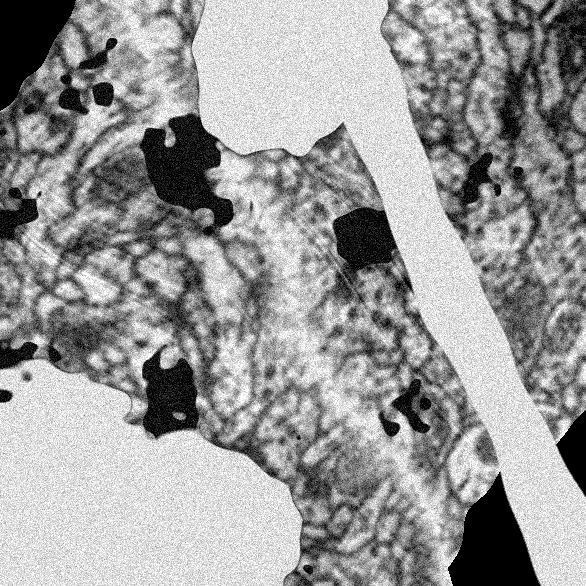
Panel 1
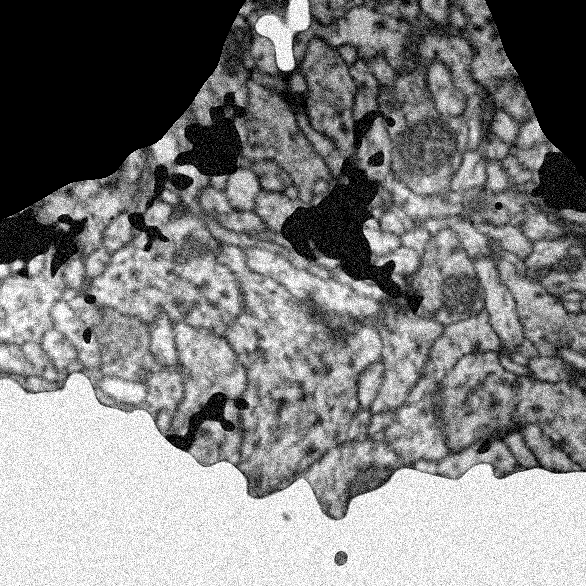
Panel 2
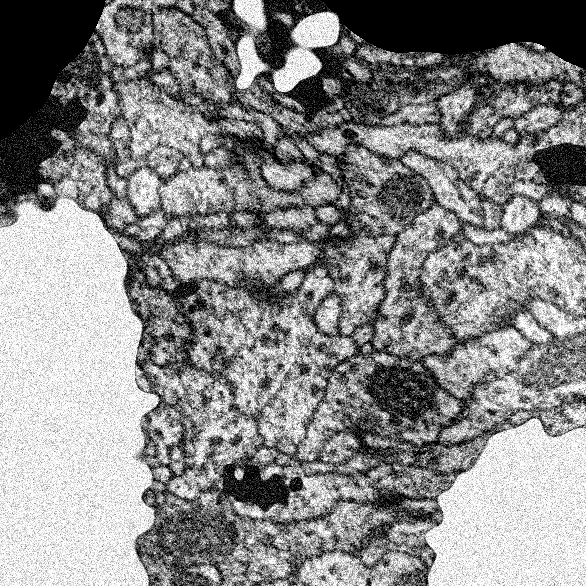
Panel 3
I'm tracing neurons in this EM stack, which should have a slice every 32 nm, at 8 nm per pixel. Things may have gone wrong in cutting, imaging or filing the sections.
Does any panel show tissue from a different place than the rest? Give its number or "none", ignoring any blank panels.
none

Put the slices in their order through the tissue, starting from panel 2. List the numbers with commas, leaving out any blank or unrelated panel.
2, 3, 1

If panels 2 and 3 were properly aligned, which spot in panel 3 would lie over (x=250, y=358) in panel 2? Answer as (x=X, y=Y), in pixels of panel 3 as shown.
(x=222, y=374)

